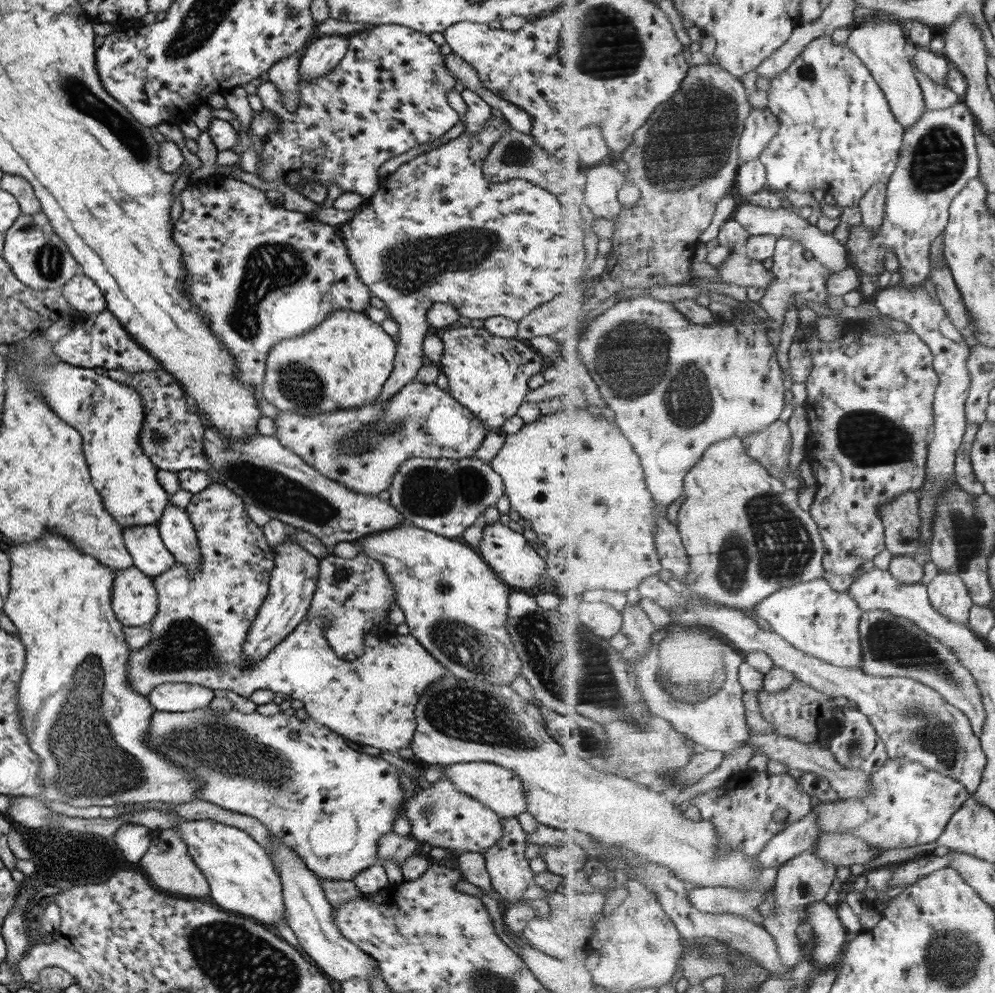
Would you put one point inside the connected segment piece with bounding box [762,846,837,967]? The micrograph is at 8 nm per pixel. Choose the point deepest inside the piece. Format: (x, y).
(805, 880)

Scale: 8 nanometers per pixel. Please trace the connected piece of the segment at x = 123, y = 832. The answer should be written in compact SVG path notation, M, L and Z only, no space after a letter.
M140 825L119 826L112 837L115 845L123 853L124 860L131 866L141 859L151 841L150 830Z

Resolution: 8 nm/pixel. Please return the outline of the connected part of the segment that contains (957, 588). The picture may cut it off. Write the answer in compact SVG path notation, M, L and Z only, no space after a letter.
M940 572L929 584L932 606L957 624L969 624L974 602L968 585L961 576Z

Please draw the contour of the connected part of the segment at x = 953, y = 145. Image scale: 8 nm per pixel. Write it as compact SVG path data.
M962 101L951 108L927 110L912 127L906 128L899 162L888 182L886 213L878 235L874 235L863 222L850 229L846 246L852 266L868 275L878 276L884 271L885 256L894 252L900 262L903 286L916 287L930 278L933 264L929 250L932 242L944 234L948 226L953 199L979 174L979 154L975 146L975 118L969 105Z

